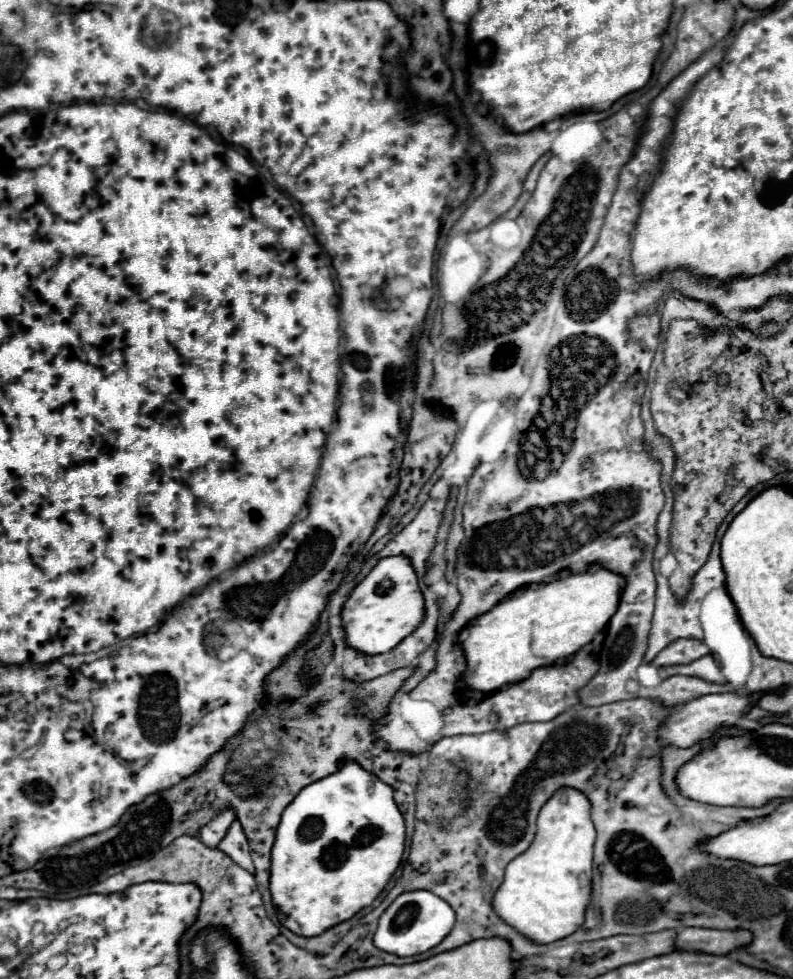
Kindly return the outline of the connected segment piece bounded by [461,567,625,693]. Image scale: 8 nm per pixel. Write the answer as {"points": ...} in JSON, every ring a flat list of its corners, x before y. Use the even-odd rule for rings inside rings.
{"points":[[605,567,573,573,565,579,541,583,535,589,517,589,493,609,473,619,467,639,461,643,467,655,467,687,491,693,509,683,529,677,537,667,551,665,557,659,567,659,583,649,593,637,607,627,617,613,625,577]]}

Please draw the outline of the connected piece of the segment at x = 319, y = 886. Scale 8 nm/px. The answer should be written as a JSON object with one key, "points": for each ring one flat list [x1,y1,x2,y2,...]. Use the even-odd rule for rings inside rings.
{"points":[[341,765,333,777,315,781,315,787,305,787,299,801,293,801,281,817,271,851,271,895,279,911,279,921,293,933,304,937,321,935,325,929,351,919,361,909,369,907,391,881,401,863,405,849,403,815,393,801,393,789,377,781,373,773,365,773,361,765]]}

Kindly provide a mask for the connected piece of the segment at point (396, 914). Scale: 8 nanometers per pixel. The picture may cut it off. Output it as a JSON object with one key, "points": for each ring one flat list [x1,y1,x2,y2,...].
{"points":[[407,891,401,893,379,917,379,927,373,937,373,943,381,951,399,957,411,957,439,945,449,935,453,925,455,925,455,911,441,897,437,897,431,891]]}

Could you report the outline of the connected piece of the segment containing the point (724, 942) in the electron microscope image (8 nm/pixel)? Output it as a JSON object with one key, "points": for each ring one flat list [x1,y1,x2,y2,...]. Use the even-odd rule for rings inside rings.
{"points":[[681,929,677,935,679,951,703,951,713,955,729,955,735,949,747,947,753,933,747,929]]}

